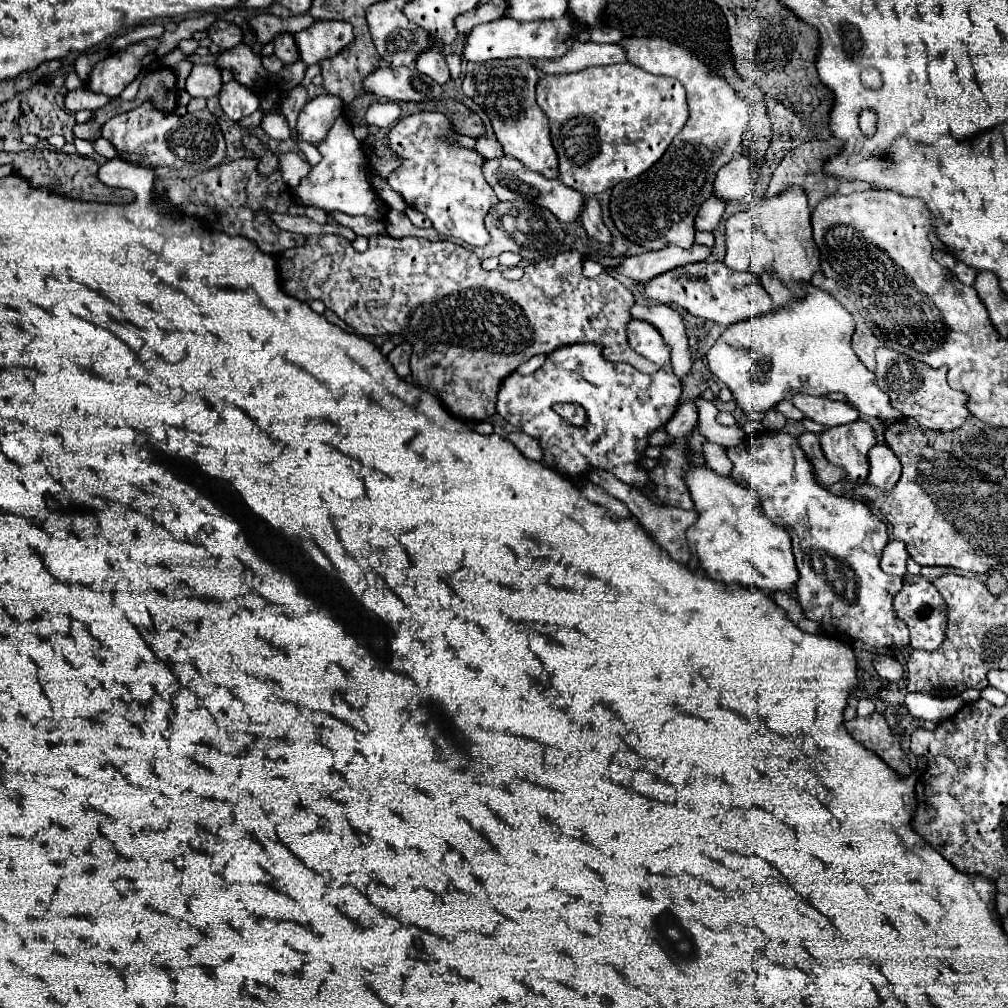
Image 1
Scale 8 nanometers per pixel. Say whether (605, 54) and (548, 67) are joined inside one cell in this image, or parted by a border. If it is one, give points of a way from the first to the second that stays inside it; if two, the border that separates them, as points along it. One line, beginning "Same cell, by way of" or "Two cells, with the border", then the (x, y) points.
Same cell, by way of (576, 60)

